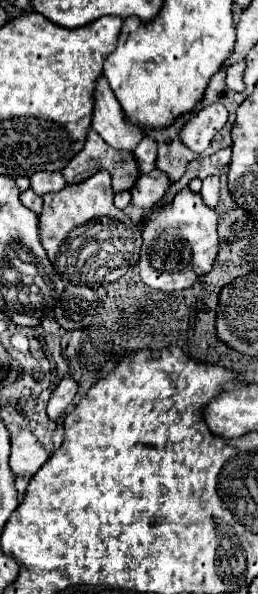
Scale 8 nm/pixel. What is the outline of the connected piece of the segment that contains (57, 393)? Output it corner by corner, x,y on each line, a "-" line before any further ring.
64,376
60,380
60,384
56,386
56,390
52,392
50,402
48,402
48,416
50,416
50,420
58,422
66,414
66,408
72,404
76,392
78,392
78,384
70,376

